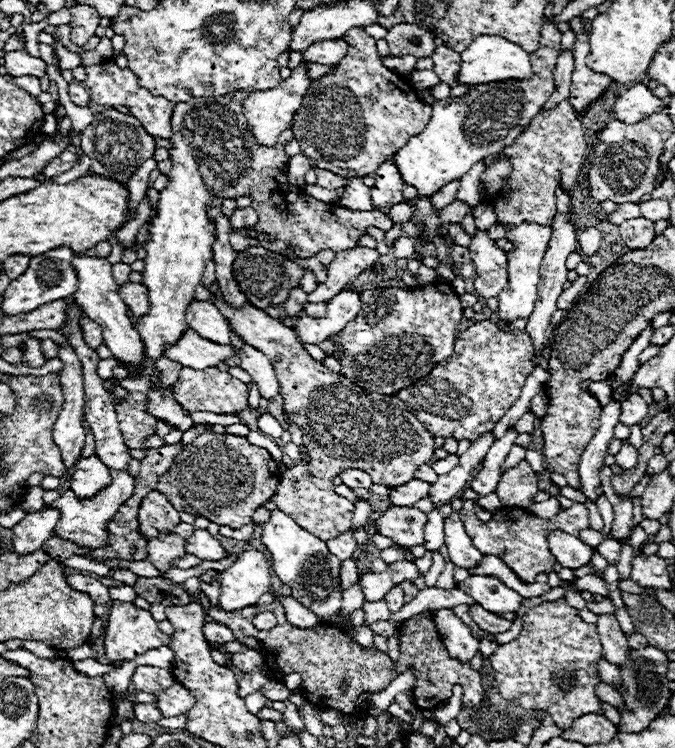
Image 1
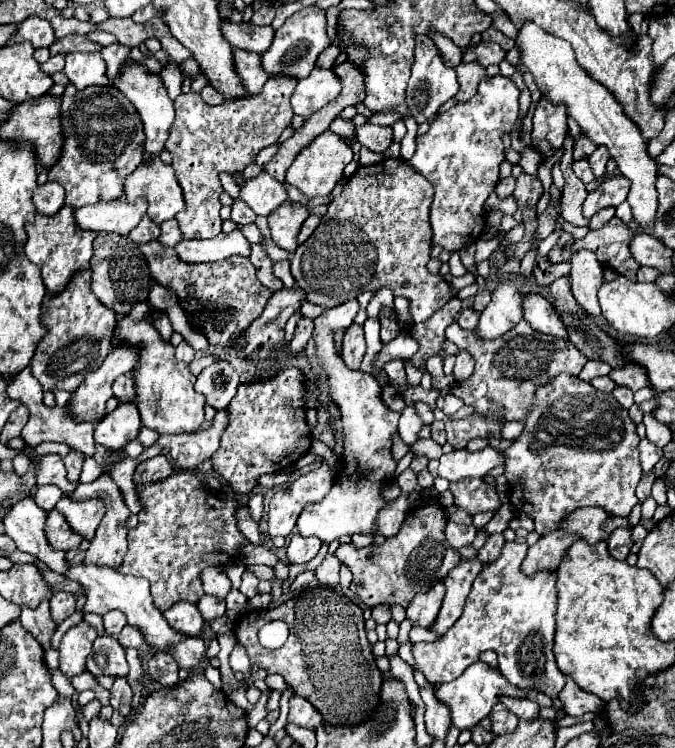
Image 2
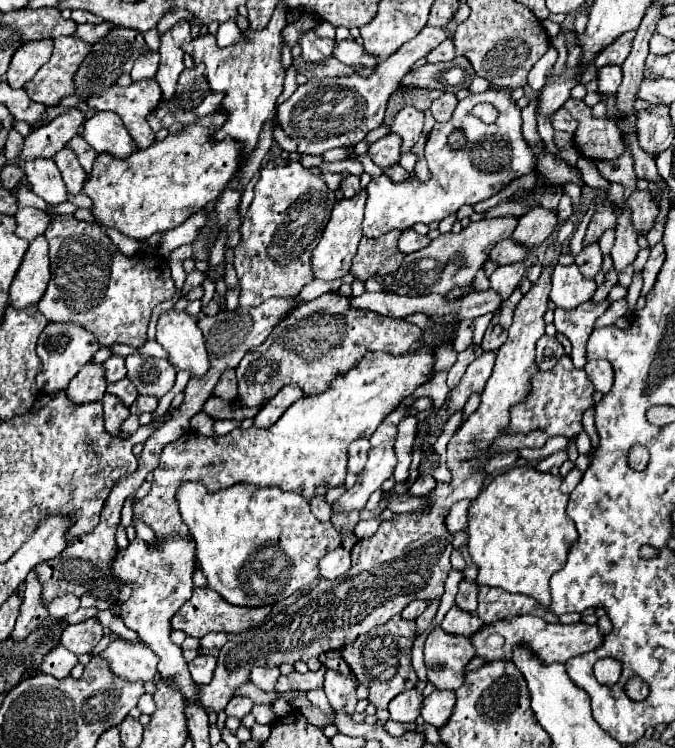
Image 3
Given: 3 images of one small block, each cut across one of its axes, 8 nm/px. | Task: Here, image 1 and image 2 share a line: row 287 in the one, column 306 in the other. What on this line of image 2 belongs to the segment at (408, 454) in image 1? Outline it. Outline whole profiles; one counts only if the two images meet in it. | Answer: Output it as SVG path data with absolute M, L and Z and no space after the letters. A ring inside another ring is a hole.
M286 200L284 204L280 204L280 208L270 212L268 224L270 224L276 246L288 252L294 252L298 246L298 240L296 240L298 230L306 218L308 218L308 210L302 204L292 200Z

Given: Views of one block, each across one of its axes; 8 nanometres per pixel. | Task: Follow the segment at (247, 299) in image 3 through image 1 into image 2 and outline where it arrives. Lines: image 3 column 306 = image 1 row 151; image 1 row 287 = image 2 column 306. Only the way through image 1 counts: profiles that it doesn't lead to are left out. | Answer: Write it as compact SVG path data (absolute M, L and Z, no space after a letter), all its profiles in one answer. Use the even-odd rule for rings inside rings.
M326 130L320 136L316 136L306 148L302 148L298 152L292 166L286 172L286 182L296 186L308 198L328 196L332 192L332 188L336 186L336 182L342 178L342 170L352 160L352 154L354 154L352 148L338 134Z

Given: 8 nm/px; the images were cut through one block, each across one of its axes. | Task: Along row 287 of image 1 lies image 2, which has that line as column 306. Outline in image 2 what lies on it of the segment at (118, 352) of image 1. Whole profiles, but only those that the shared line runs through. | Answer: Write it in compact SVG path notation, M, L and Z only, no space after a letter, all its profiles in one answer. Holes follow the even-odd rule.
M314 68L306 80L300 80L292 94L292 110L302 118L330 104L342 90L340 78L330 68Z

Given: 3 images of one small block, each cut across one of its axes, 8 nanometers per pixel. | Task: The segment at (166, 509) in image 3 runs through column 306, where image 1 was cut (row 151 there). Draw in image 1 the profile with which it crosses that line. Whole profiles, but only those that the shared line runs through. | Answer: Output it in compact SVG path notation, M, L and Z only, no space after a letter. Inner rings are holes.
M550 20L542 24L540 48L532 54L534 76L530 80L476 84L470 86L464 96L434 102L428 126L394 154L394 164L404 184L414 186L420 196L432 196L448 182L460 180L478 160L494 156L510 146L554 92L554 66L560 54L560 36L562 34Z

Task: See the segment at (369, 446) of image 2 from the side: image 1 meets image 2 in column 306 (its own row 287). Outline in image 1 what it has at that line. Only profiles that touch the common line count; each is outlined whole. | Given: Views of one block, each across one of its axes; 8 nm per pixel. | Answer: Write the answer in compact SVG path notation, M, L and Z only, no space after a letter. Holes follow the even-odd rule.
M500 222L488 228L490 238L506 238L512 244L512 252L506 252L508 256L508 286L502 290L502 306L498 306L500 318L526 318L534 310L536 302L536 284L538 284L538 266L542 262L542 256L548 248L548 242L552 238L550 226L540 226L536 222L522 222L518 226L512 226L510 230L504 230Z

